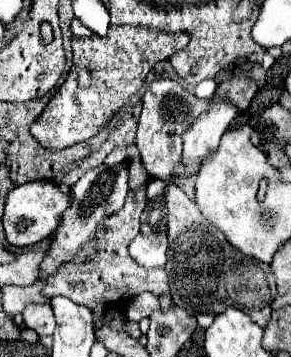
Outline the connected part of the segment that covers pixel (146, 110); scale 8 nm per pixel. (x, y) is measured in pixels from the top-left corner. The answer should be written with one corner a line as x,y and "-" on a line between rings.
157,79
147,87
135,145
139,147
143,167
151,177
167,183
171,181
173,169
181,161
181,133
185,133
185,129
189,129
189,125
193,125
193,121
209,109
209,105
211,99
199,99
193,91
187,91
181,83
171,79

